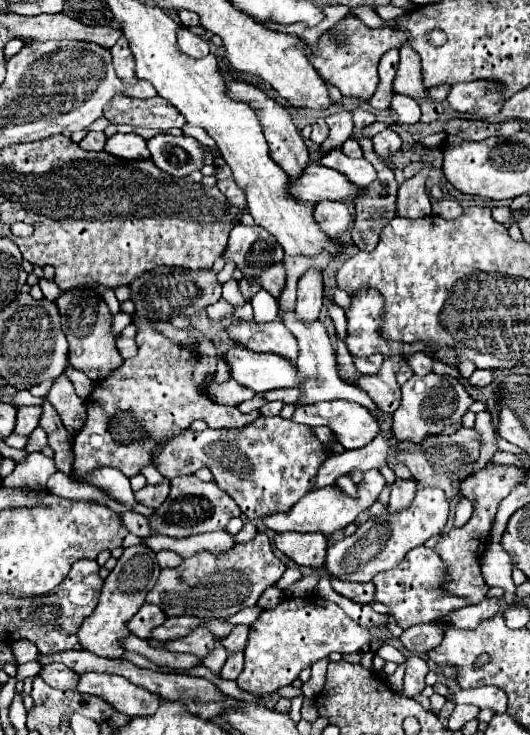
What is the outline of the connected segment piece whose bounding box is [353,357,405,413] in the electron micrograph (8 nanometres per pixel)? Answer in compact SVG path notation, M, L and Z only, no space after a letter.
M389 357L383 361L379 373L359 375L353 385L363 389L375 403L379 403L379 407L383 407L383 411L393 413L399 407L401 399L399 383L395 379L395 373L401 365L405 365L405 357Z

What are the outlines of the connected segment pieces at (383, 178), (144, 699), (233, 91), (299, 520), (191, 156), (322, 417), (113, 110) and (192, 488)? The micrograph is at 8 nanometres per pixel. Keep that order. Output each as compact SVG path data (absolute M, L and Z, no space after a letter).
M359 139L359 145L363 149L363 155L365 159L371 159L371 163L375 163L375 169L377 169L377 179L375 183L371 183L363 195L357 195L355 197L355 221L353 221L353 229L351 229L351 239L353 243L363 249L363 251L371 251L373 247L377 247L379 243L379 233L381 229L387 225L389 219L395 217L395 195L397 195L397 181L393 177L393 171L387 169L379 157L375 155L373 147L371 147L371 139Z
M83 673L77 691L97 695L125 715L151 715L155 703L159 703L159 695L133 685L125 677L107 673Z
M227 81L227 95L231 95L231 99L239 99L239 101L247 103L255 111L255 115L261 121L261 127L263 127L263 133L265 133L265 139L267 139L267 145L269 145L271 159L287 173L287 177L291 181L297 181L311 161L309 161L309 151L305 147L305 139L297 133L287 109L281 103L277 103L275 99L267 97L261 89L257 89L255 85L249 85L245 81Z
M371 469L363 475L363 481L357 483L357 497L351 497L345 491L339 491L339 487L335 487L335 485L327 485L327 487L313 489L307 495L303 495L303 499L299 499L299 503L295 503L295 507L287 515L269 515L263 523L277 533L283 533L283 531L299 531L299 533L319 531L323 535L331 535L333 531L343 529L349 523L353 523L361 511L365 511L371 503L375 503L377 495L381 493L383 487L385 487L383 475L375 469Z
M157 135L147 141L147 149L151 151L151 161L165 173L173 177L189 177L193 171L201 171L205 167L205 147L193 137L173 137L173 135Z
M353 401L297 405L291 419L311 427L327 425L345 449L359 449L371 443L379 431L379 423L373 415L363 405Z
M115 95L111 107L105 115L111 123L127 123L131 127L181 127L179 125L179 111L171 107L171 103L163 101L161 97L153 99L127 99L123 95Z
M183 475L171 479L171 493L161 507L153 511L149 517L149 527L153 533L161 533L167 537L189 537L197 533L207 533L213 529L223 529L233 517L239 517L239 505L217 487L215 481L203 483L195 475Z

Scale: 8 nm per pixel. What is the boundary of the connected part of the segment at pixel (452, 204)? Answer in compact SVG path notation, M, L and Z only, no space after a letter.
M445 199L433 201L433 213L443 219L455 219L461 215L461 211L463 211L463 207L457 201L445 201Z

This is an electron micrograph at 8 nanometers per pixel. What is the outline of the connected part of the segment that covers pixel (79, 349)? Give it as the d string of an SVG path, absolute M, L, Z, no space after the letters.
M75 287L63 291L55 301L61 313L61 331L69 341L69 363L73 369L84 372L91 380L97 382L105 379L123 357L115 347L115 335L111 333L113 315L103 301L103 297L91 287Z

